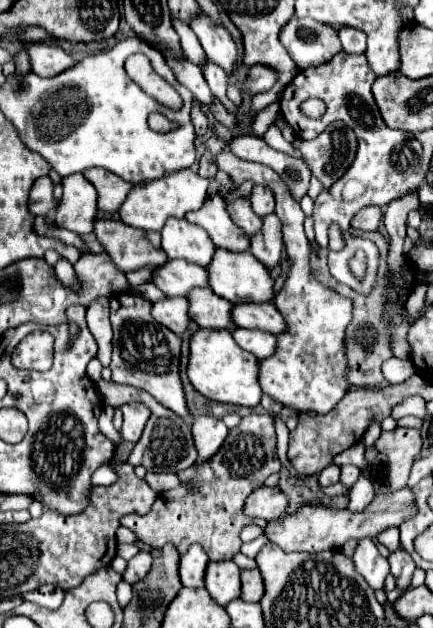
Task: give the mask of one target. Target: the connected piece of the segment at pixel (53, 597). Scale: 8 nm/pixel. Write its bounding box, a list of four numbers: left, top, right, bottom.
[18,585,64,609]

